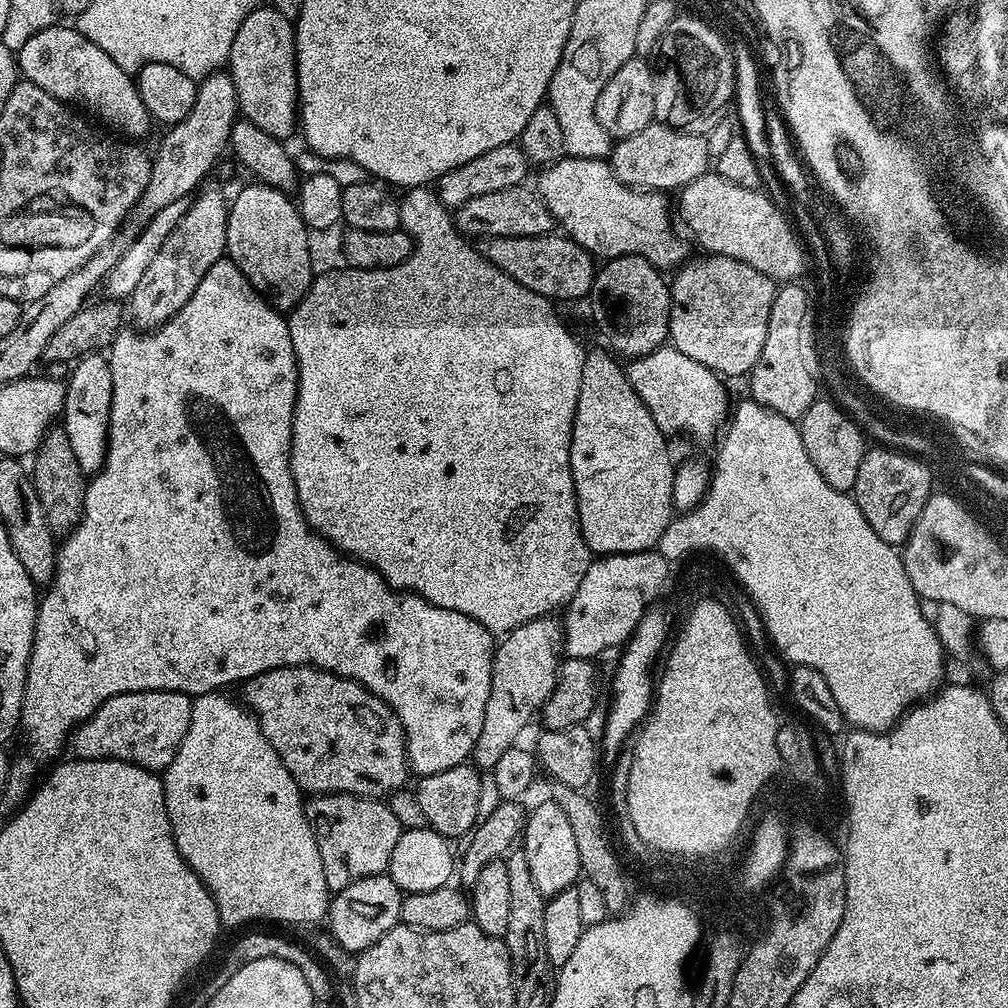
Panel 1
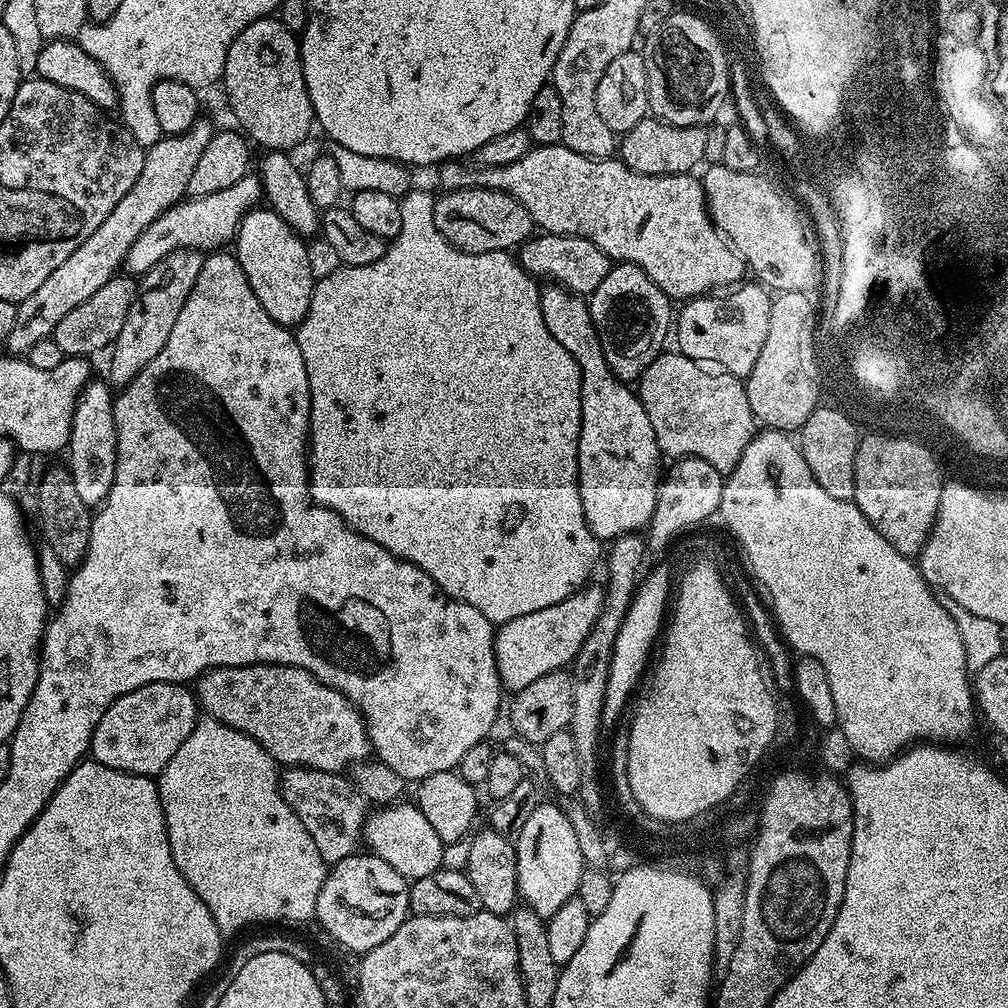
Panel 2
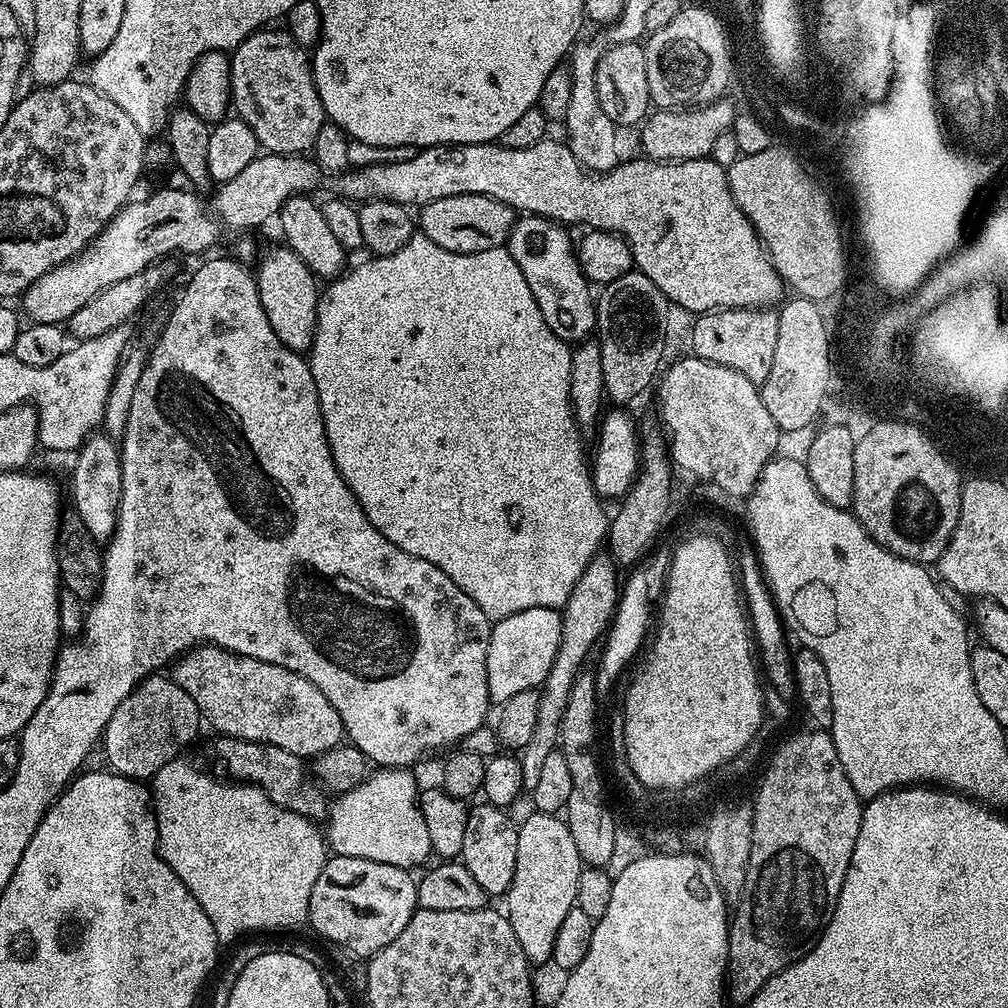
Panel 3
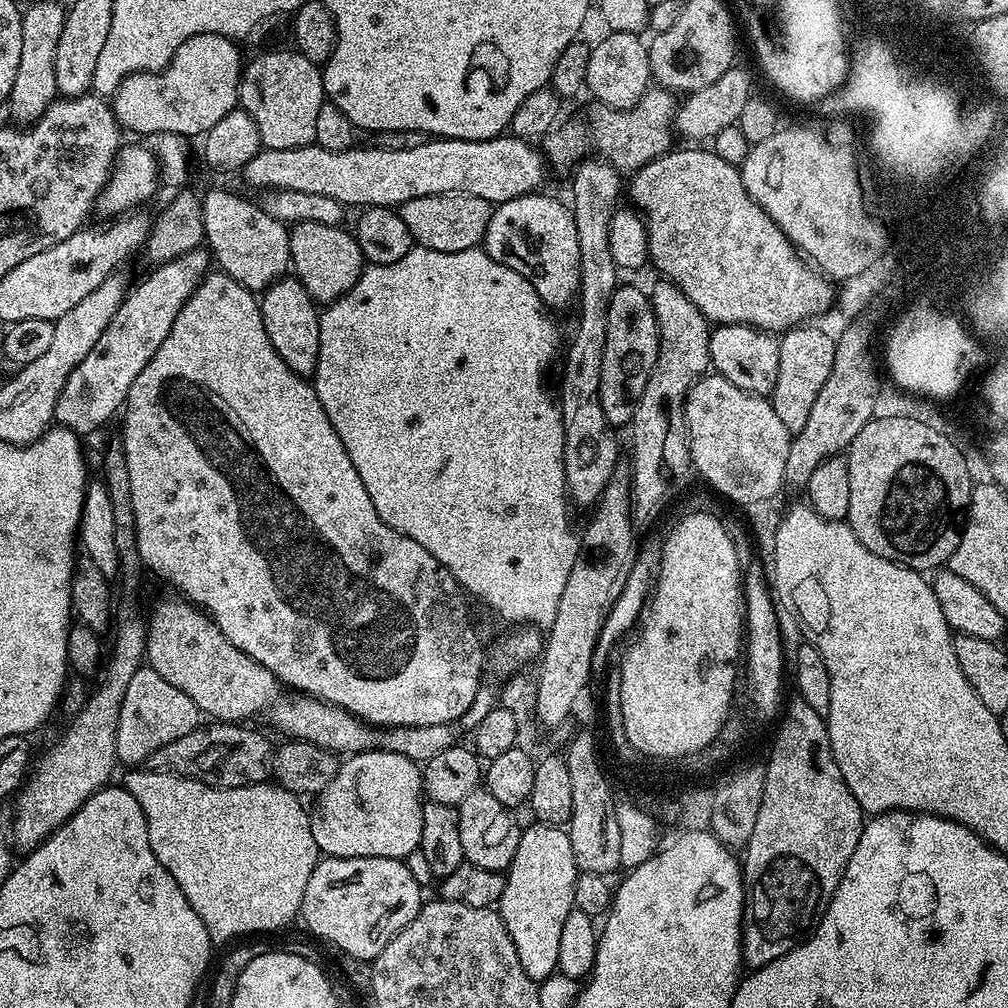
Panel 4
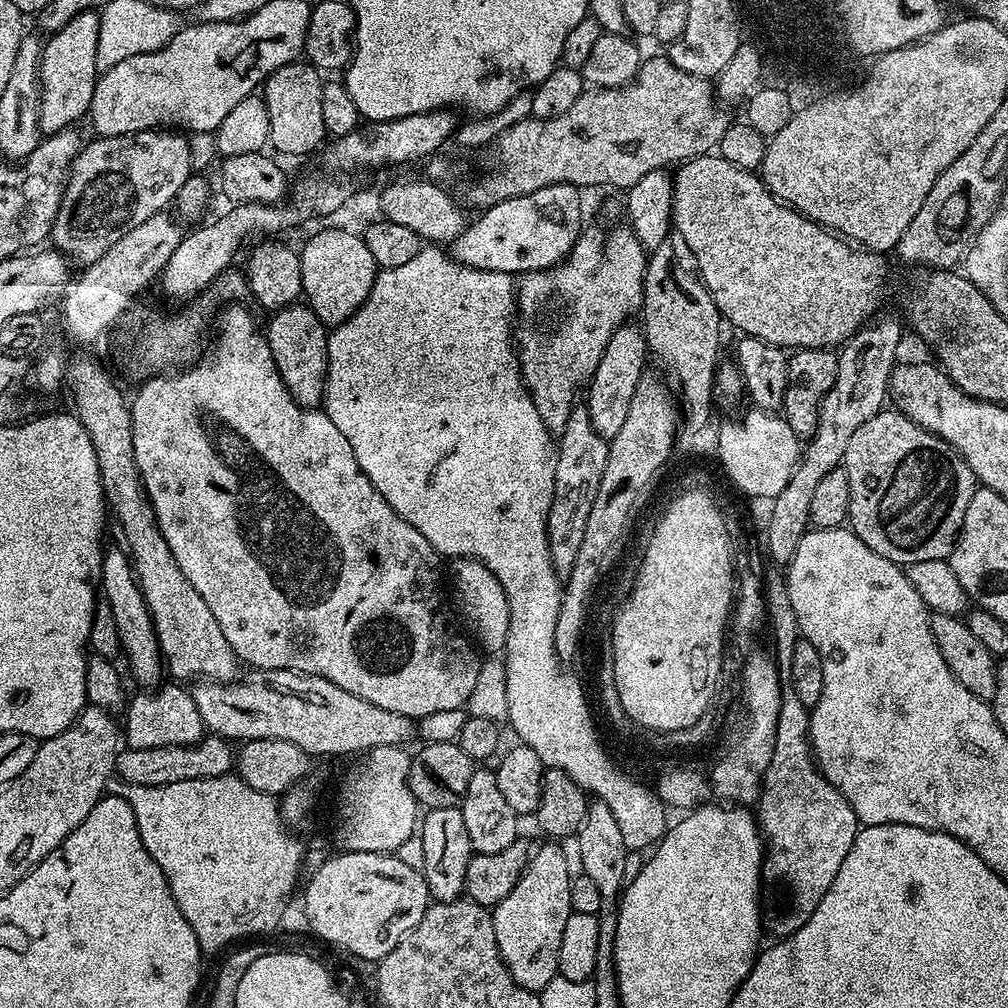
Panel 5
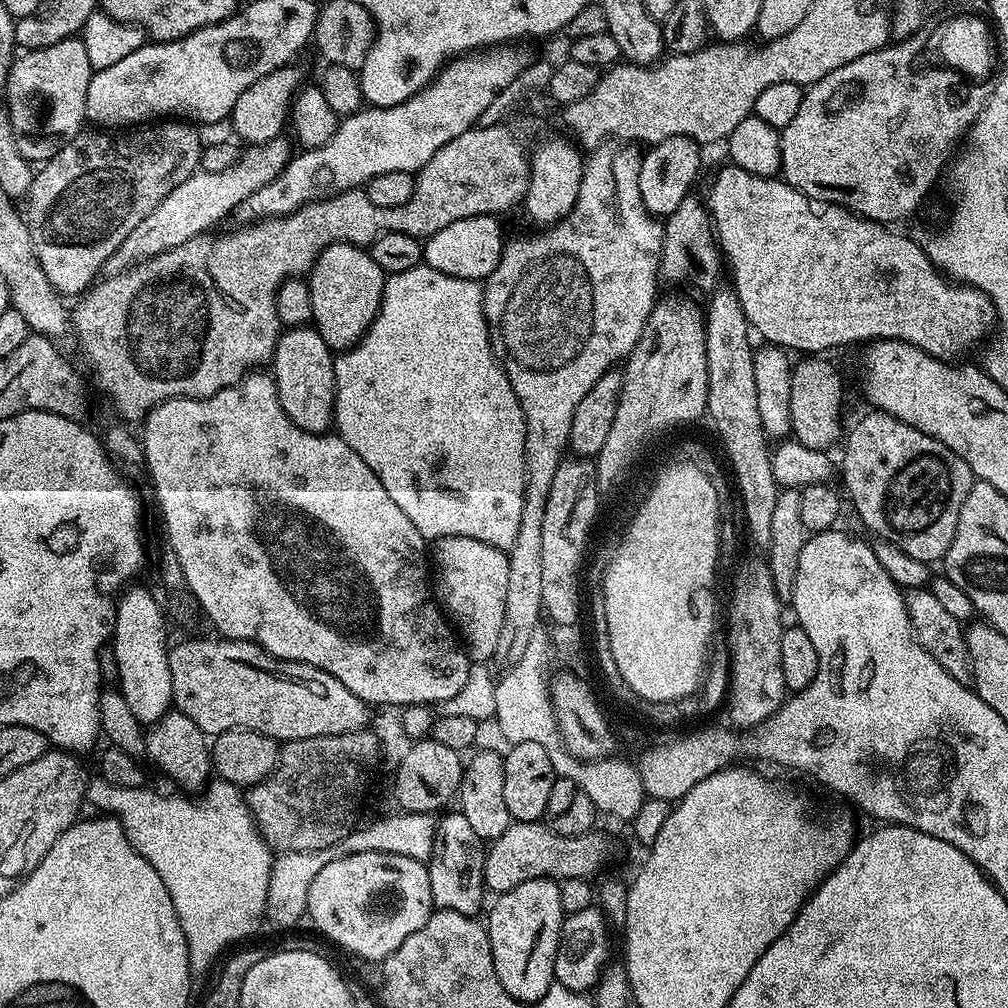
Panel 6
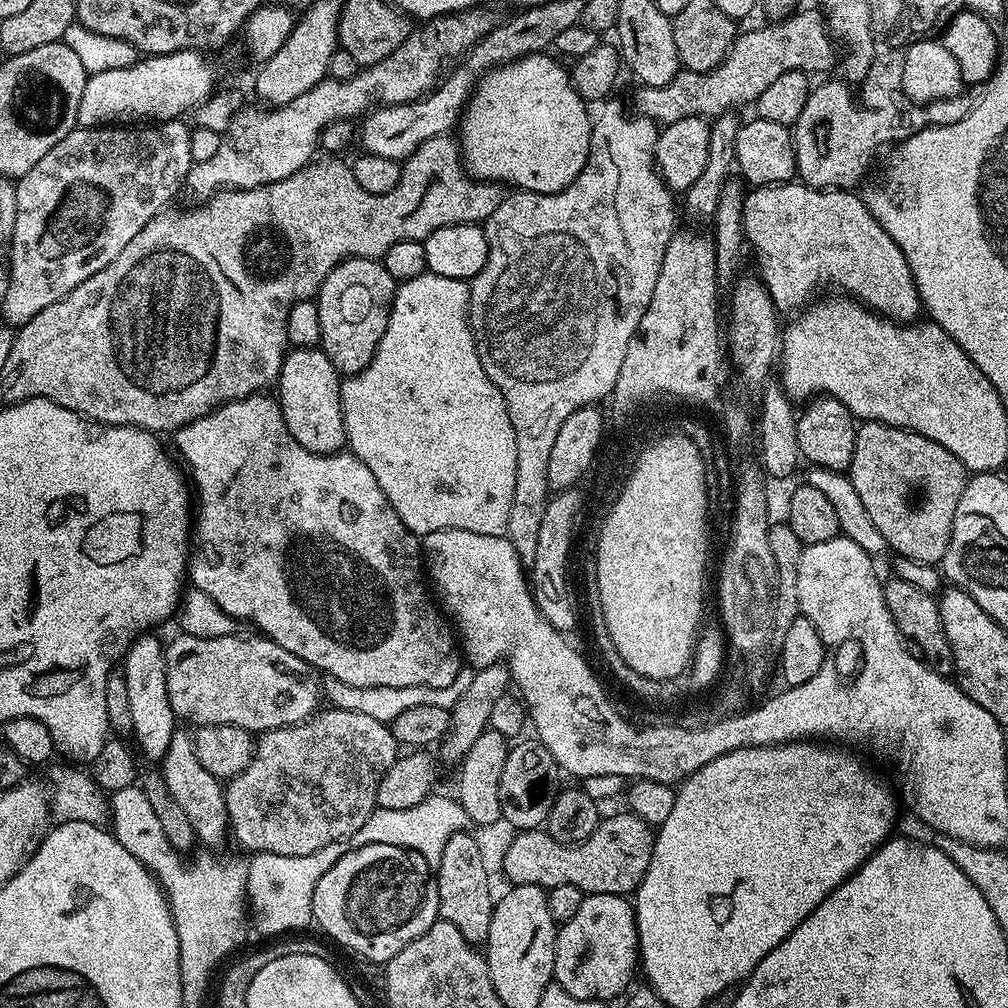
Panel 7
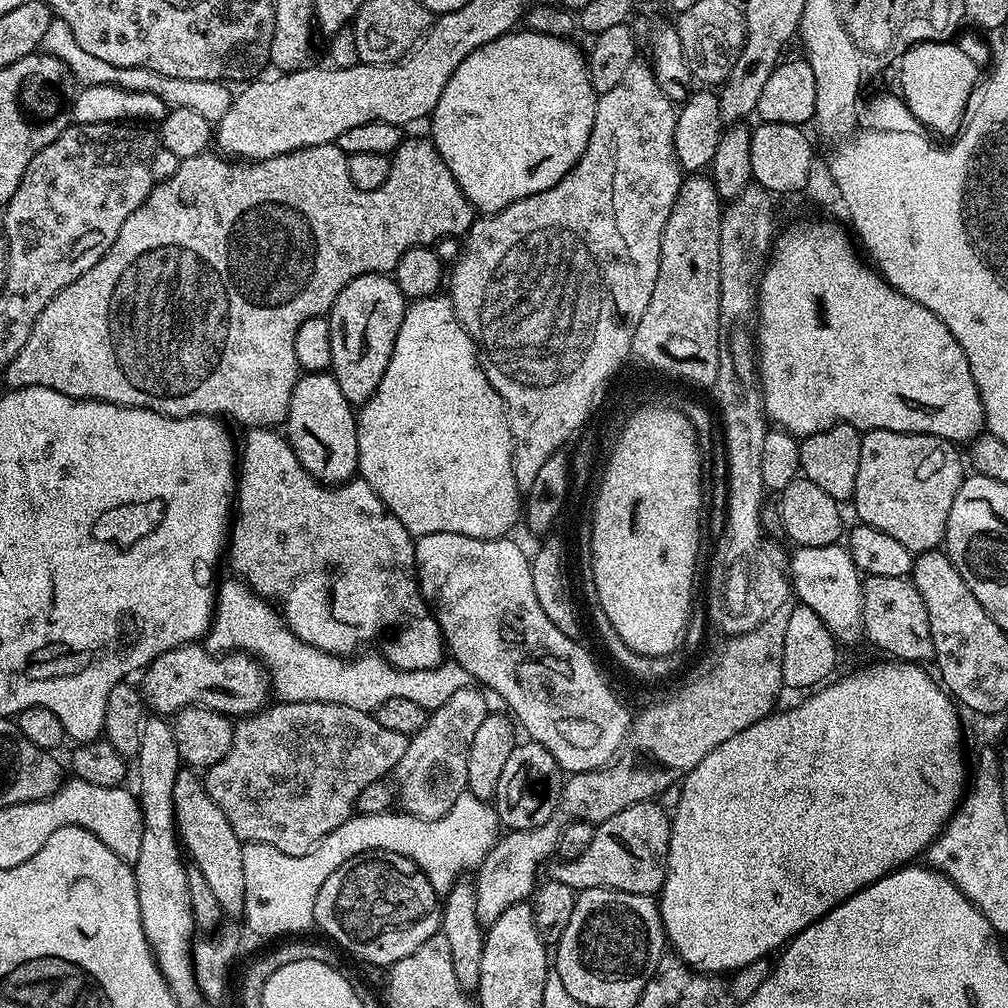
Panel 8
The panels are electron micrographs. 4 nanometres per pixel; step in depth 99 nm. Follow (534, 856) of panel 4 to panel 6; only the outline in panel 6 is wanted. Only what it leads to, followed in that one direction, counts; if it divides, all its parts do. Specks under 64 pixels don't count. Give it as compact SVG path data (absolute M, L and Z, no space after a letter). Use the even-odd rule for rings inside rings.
M535 876L530 882L522 882L522 886L514 886L514 890L501 892L495 897L492 909L488 912L486 927L490 938L490 950L494 954L494 970L498 970L498 982L510 998L522 1002L526 1006L534 1006L550 990L556 979L554 962L560 945L560 931L564 925L566 913L562 910L562 894L559 883L546 876Z

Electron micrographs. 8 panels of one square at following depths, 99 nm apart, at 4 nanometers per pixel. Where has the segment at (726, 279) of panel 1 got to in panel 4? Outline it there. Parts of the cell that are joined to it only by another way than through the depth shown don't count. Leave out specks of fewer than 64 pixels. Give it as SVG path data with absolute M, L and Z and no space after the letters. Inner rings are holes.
M722 324L713 327L708 333L710 338L711 367L721 376L725 376L738 390L746 390L755 396L771 397L774 382L778 382L779 339L773 333L764 332L760 328L751 328L749 324Z

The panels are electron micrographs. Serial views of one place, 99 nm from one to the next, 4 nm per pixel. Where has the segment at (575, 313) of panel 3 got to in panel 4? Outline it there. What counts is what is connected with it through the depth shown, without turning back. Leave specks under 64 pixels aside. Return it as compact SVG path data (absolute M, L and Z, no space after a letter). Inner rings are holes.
M519 196L507 200L505 204L493 207L490 226L486 226L486 234L482 241L485 252L498 262L510 266L510 270L518 270L534 286L541 304L552 308L564 308L577 299L580 291L580 255L578 254L578 226L574 226L574 214L567 203L555 200L552 196Z

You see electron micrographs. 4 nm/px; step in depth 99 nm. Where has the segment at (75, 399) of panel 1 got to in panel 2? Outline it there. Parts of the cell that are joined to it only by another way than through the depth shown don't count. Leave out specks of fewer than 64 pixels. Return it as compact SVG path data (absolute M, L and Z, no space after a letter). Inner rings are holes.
M89 379L74 410L72 429L66 449L66 467L74 478L74 486L78 490L78 498L89 506L103 504L110 494L110 486L114 486L114 470L116 469L116 423L114 422L114 392L103 379Z

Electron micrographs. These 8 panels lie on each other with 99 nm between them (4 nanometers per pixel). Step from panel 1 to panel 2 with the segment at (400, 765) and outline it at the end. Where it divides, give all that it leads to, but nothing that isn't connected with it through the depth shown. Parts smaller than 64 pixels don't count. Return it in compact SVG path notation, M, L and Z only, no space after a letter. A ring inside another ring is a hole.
M289 664L214 668L197 681L196 697L207 715L254 738L271 754L277 765L343 773L361 760L369 759L368 727L364 725L362 713L338 690L326 686L314 678L314 674L301 668Z

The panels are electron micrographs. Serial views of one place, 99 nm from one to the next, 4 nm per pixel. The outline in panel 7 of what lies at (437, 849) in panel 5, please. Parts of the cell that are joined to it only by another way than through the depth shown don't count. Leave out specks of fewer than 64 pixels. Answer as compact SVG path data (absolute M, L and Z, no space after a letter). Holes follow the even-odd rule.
M468 830L459 832L450 838L450 842L446 842L446 850L442 850L440 863L434 868L434 879L438 890L439 919L456 926L462 938L472 945L480 946L490 934L494 895L488 885L488 864L484 861L484 852L470 833Z

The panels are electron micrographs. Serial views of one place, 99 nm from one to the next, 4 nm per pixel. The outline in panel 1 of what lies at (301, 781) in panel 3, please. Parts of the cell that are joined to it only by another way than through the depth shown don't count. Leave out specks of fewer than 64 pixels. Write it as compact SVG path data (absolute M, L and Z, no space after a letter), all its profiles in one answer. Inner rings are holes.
M322 792L307 797L304 813L310 822L310 830L314 830L318 854L322 854L322 874L326 874L329 893L341 892L355 880L387 873L402 825L383 799Z

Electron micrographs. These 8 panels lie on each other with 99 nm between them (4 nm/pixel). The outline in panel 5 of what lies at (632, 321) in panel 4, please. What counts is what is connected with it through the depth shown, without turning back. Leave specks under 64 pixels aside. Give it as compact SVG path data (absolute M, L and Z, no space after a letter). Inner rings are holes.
M626 322L614 332L610 342L606 342L606 350L602 350L602 362L598 362L598 370L594 370L592 379L586 385L588 401L586 407L590 414L590 422L594 430L610 441L626 422L626 413L630 411L630 398L634 398L634 390L638 390L638 382L646 375L644 363L650 360L648 344L644 341L644 333L632 322Z

